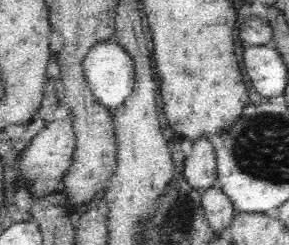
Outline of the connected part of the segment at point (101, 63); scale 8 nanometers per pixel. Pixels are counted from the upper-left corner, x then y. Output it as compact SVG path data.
M114 37L93 44L85 55L82 67L89 86L101 105L114 111L131 96L136 81L134 60L123 45L114 40Z

